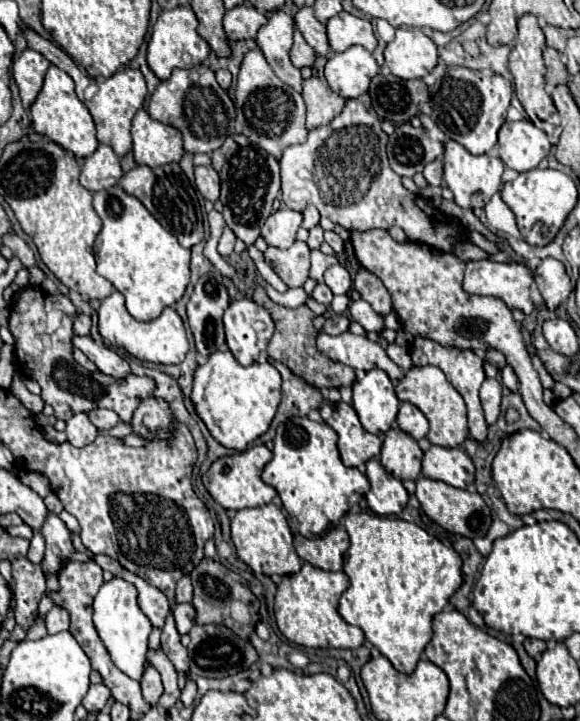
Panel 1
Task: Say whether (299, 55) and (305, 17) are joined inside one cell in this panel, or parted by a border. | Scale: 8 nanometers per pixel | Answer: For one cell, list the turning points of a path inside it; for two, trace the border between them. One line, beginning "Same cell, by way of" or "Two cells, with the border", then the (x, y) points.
Two cells, with the border (295, 28), (298, 28), (302, 32), (302, 35), (304, 36), (304, 39), (308, 42), (308, 45), (311, 45), (315, 49), (317, 56)

